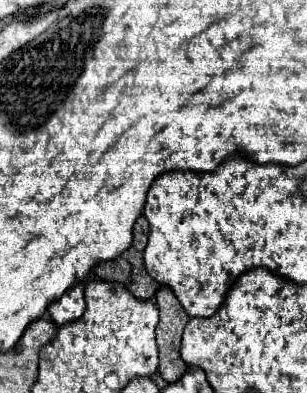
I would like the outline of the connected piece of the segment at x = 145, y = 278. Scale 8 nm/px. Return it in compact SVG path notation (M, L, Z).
M141 215L133 229L131 247L119 257L99 263L95 267L95 275L103 281L115 281L125 285L137 299L151 299L159 289L159 283L153 277L149 277L143 265L143 249L147 245L147 235L149 225L147 219Z

